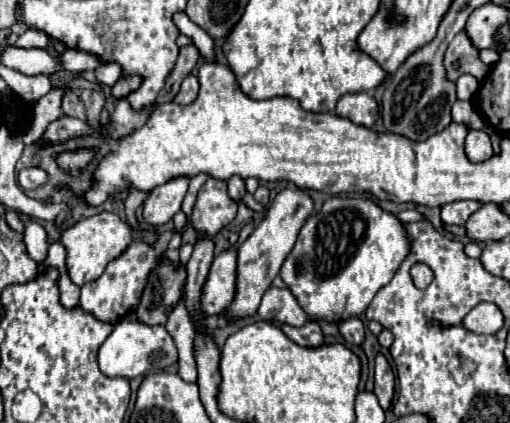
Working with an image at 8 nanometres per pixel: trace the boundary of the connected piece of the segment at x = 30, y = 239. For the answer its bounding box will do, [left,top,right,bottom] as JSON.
[20,216,48,272]

